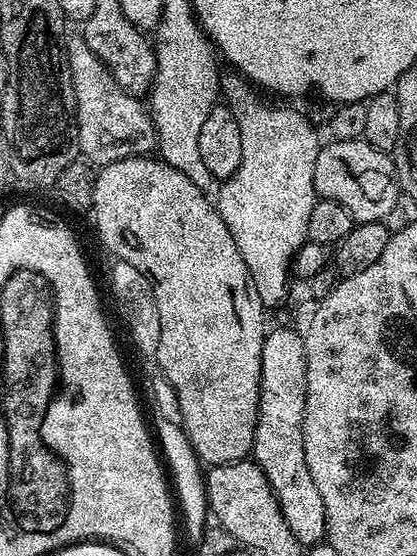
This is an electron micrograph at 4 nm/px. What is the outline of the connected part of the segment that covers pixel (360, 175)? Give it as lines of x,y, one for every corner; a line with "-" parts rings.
344,138
320,145
317,168
313,176
315,193
345,208
356,223
381,222
391,209
401,202
399,174
395,171
395,159
388,152
378,150
364,140

